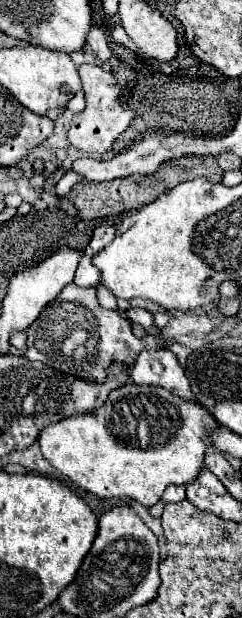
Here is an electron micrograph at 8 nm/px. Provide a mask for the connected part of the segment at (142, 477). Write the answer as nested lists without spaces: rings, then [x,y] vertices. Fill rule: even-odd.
[[[130,380],[124,386],[110,392],[108,402],[96,412],[70,416],[62,422],[50,424],[40,432],[40,448],[46,460],[62,474],[66,474],[76,486],[100,496],[100,498],[132,498],[142,506],[154,506],[170,484],[186,486],[204,468],[206,450],[212,448],[210,432],[220,424],[214,420],[208,408],[198,402],[182,400],[166,388],[140,386]]]

